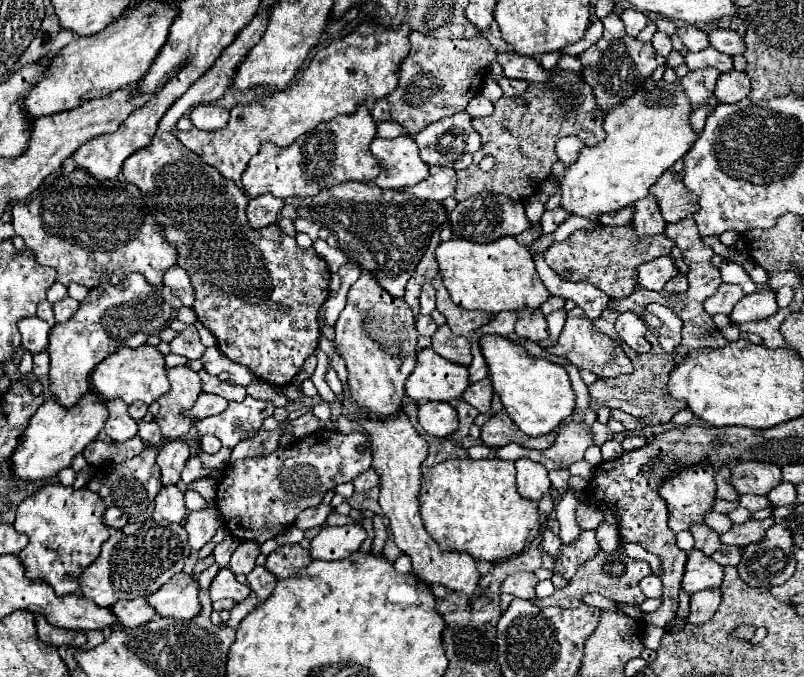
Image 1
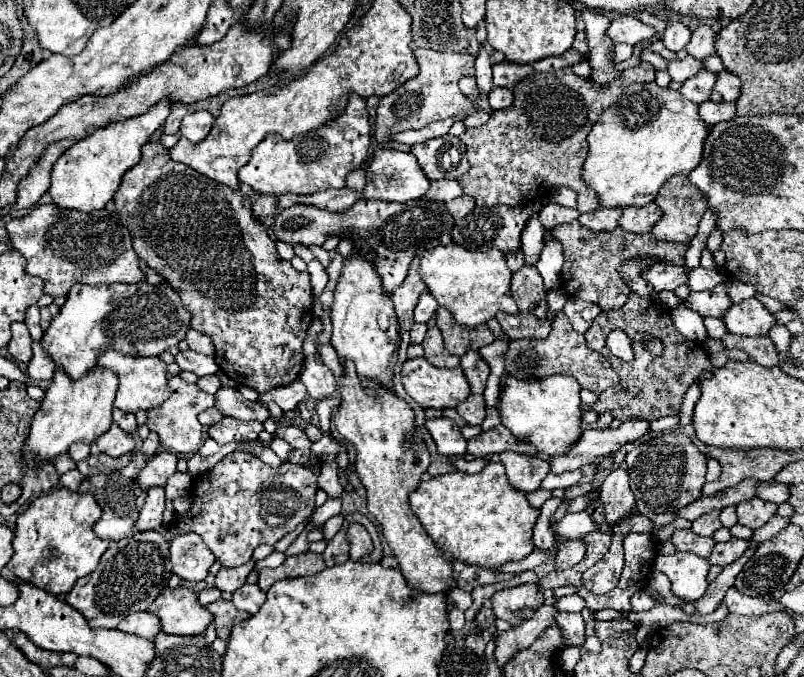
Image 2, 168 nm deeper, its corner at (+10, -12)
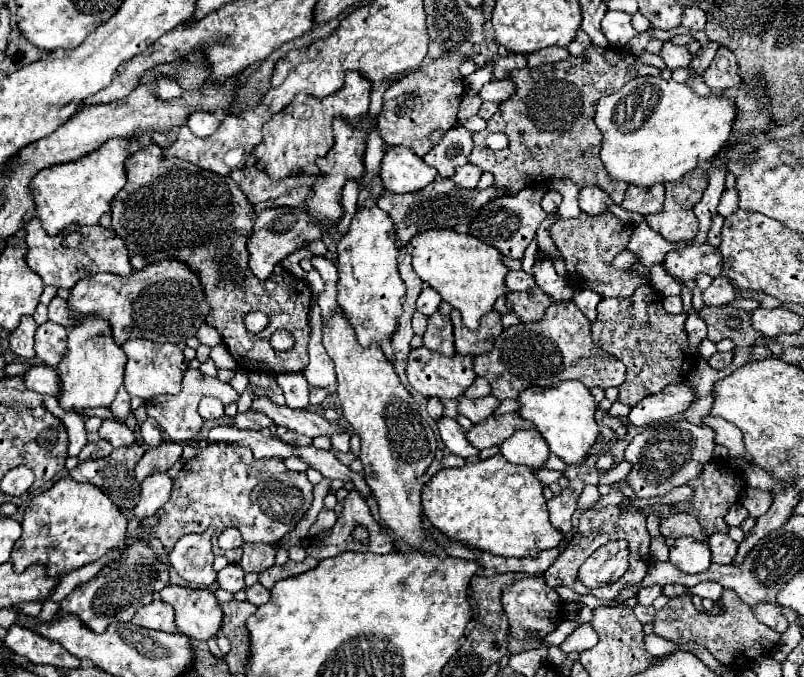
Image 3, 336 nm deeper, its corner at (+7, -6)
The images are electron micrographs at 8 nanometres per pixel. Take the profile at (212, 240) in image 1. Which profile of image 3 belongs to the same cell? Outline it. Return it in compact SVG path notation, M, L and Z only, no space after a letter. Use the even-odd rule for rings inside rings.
M149 144L139 152L135 152L133 156L129 156L125 174L127 174L127 184L123 192L119 192L111 202L111 218L113 218L113 230L117 236L125 240L129 256L141 254L145 256L147 262L155 262L163 258L185 260L201 276L207 302L211 304L207 324L219 330L229 354L239 362L241 370L269 372L269 374L303 372L307 364L307 342L309 342L307 314L311 304L311 288L307 282L293 278L281 266L277 266L273 270L273 276L269 276L265 282L259 282L251 274L247 266L247 258L249 258L247 238L253 228L255 212L247 196L239 188L239 184L235 184L229 176L219 176L207 170L199 170L195 164L183 162L179 158L163 158L163 150L157 144ZM255 310L261 310L269 316L269 326L259 334L247 332L243 324L243 316ZM281 328L289 330L295 338L295 348L289 352L277 352L269 346L271 334Z

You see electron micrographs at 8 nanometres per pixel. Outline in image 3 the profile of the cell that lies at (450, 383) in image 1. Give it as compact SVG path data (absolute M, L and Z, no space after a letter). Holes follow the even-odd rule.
M425 346L415 348L409 352L409 360L407 360L407 378L409 384L423 396L431 398L459 398L463 394L463 390L467 390L473 382L475 382L475 372L473 372L473 356L443 356L439 352L433 352Z

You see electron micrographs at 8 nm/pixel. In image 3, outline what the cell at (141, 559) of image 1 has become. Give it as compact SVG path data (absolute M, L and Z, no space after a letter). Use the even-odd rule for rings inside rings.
M137 540L133 546L121 550L121 558L117 560L117 568L113 568L105 576L95 576L93 580L85 582L81 588L75 588L65 600L61 600L61 608L57 616L73 614L77 616L91 632L105 632L107 626L115 622L129 622L133 614L149 604L155 596L155 582L157 572L161 568L161 562L151 546L147 546L143 540Z

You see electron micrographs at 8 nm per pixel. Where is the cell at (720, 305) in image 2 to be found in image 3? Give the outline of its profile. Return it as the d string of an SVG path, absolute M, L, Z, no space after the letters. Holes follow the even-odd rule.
M717 276L713 278L711 286L703 290L703 302L707 306L723 306L723 304L729 304L737 298L735 294L735 288L731 286L729 278L725 276Z

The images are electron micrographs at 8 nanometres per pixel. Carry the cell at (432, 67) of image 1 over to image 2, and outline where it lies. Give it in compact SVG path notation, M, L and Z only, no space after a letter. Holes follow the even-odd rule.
M414 48L420 72L410 82L404 82L388 96L380 98L376 108L376 140L386 142L390 134L404 130L420 130L434 120L444 120L456 116L458 112L474 112L470 98L466 98L458 82L462 76L474 76L474 56L458 52L434 52L428 48Z

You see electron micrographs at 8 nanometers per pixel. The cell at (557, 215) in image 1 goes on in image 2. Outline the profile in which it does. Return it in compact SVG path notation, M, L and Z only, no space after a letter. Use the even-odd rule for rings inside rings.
M548 204L540 210L540 222L548 234L548 230L564 224L564 222L572 222L578 218L578 210L576 208L564 208L564 206L558 206L558 204Z

